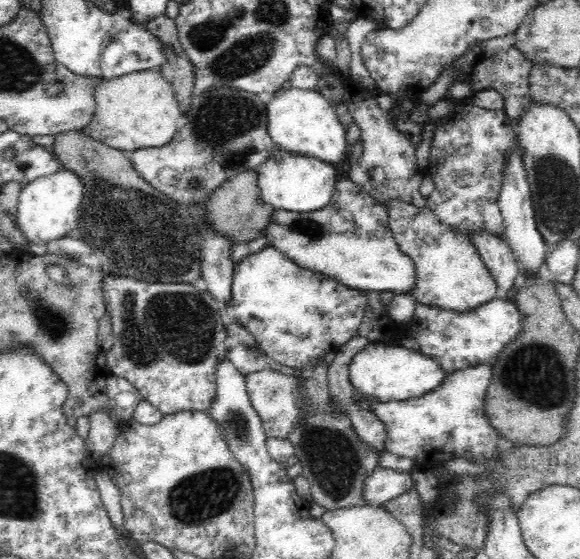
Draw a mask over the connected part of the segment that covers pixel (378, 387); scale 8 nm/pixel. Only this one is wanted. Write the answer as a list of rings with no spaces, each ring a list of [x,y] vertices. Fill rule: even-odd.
[[[369,342],[352,356],[348,368],[349,382],[354,390],[361,398],[371,400],[373,404],[404,401],[432,392],[446,374],[440,363],[421,351],[412,351],[407,342],[394,345]]]

